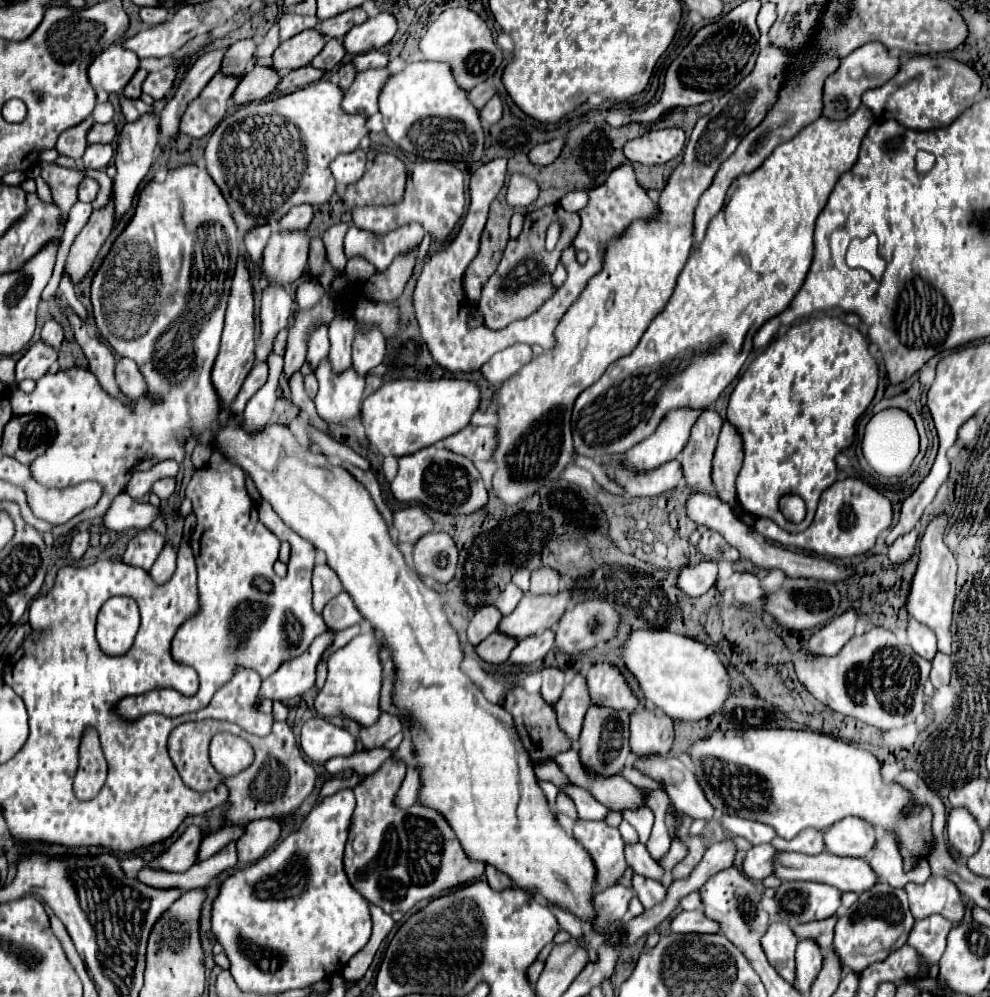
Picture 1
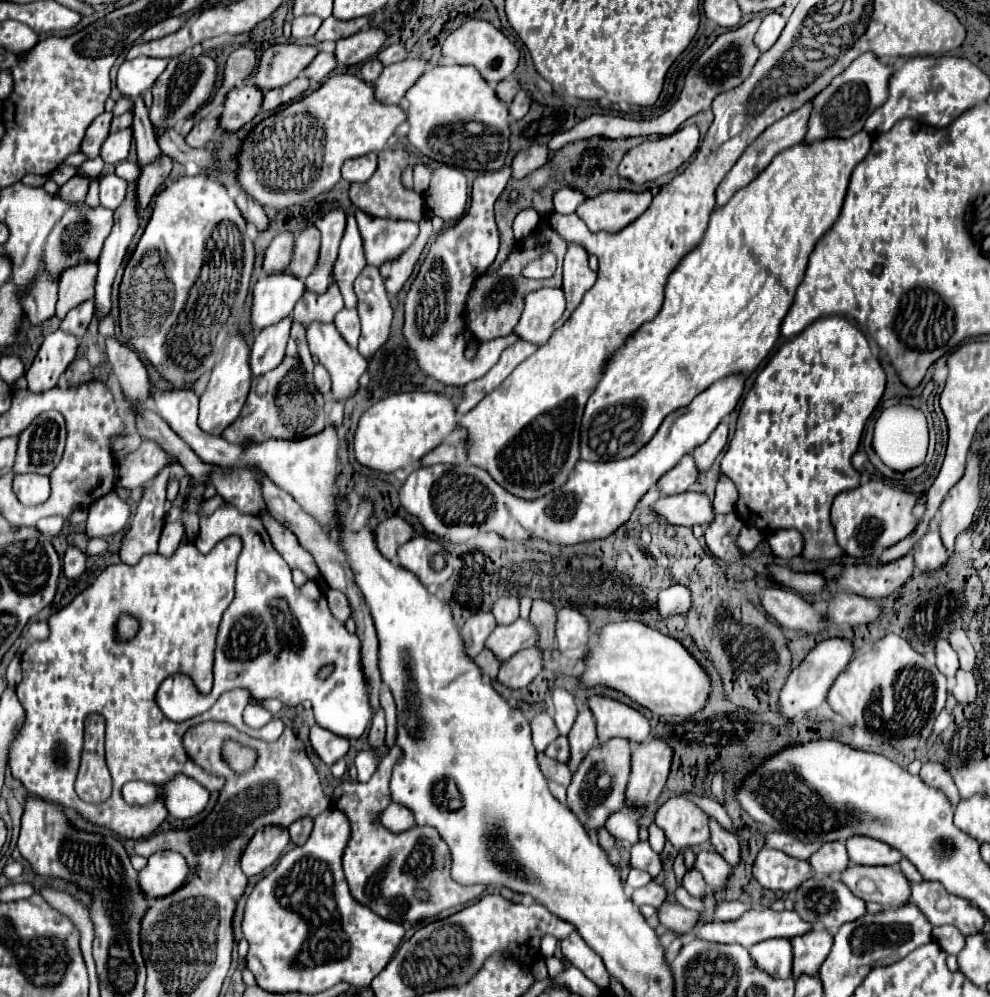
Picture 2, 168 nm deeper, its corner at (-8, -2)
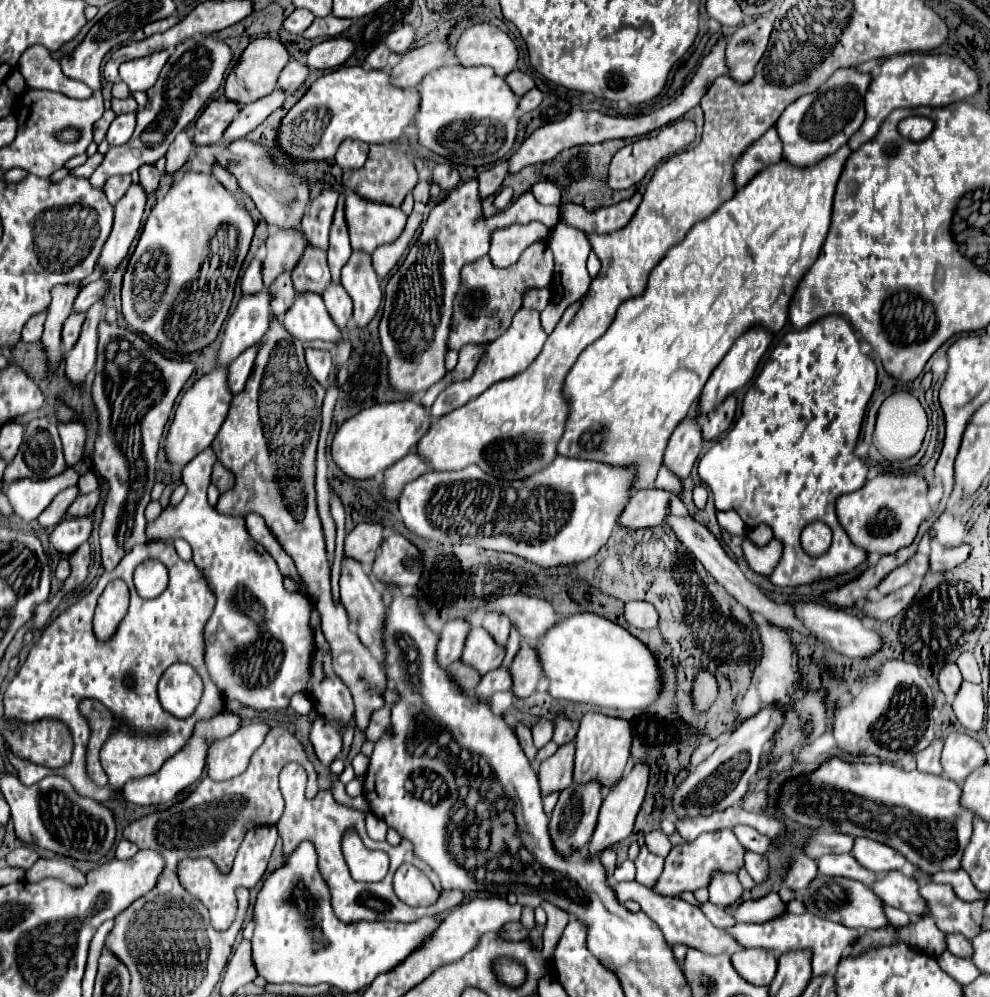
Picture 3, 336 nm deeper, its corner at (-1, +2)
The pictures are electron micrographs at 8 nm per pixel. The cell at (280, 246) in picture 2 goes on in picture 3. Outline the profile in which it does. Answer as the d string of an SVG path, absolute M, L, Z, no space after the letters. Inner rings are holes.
M253 260L241 278L241 288L245 294L255 294L263 290L263 262Z

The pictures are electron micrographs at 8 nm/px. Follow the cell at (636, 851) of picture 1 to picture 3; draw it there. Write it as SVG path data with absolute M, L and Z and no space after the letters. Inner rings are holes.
M703 902L703 904L699 904L699 908L703 910L703 914L705 914L717 928L725 928L725 926L731 926L731 924L735 922L723 908L719 908L719 906L711 904L711 902Z

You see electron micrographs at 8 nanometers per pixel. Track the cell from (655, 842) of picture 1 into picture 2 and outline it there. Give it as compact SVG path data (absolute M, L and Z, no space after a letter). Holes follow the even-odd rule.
M688 870L686 872L686 876L684 876L684 888L692 896L696 896L696 898L704 898L708 894L708 886L698 870Z

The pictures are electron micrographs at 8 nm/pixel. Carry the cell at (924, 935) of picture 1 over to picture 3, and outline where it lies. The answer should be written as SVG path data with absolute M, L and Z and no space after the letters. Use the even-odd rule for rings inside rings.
M945 934L945 942L947 942L947 950L955 956L961 958L969 958L971 956L971 944L965 936L959 934Z

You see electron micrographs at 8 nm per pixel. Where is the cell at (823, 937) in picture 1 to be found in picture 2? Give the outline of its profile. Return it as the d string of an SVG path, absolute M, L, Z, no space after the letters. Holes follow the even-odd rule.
M812 930L806 936L792 940L792 978L796 980L802 974L816 976L822 960L826 960L832 948L832 934L826 930Z

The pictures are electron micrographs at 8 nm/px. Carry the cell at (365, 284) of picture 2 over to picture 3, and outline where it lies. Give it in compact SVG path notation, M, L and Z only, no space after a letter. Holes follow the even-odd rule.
M353 252L351 260L341 270L341 284L353 298L353 324L365 328L375 318L383 300L371 258L363 256L363 252Z

